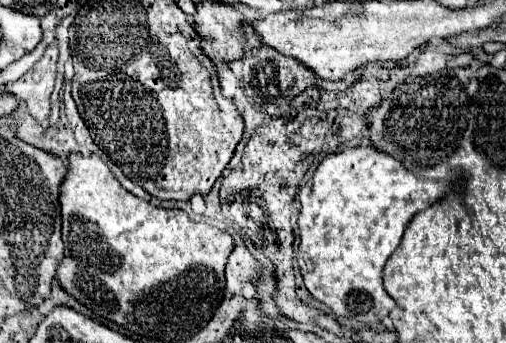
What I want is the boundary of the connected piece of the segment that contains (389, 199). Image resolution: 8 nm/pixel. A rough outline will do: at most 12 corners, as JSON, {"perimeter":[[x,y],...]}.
{"perimeter":[[371,145],[299,193],[297,263],[335,317],[395,307],[383,265],[449,191]]}

